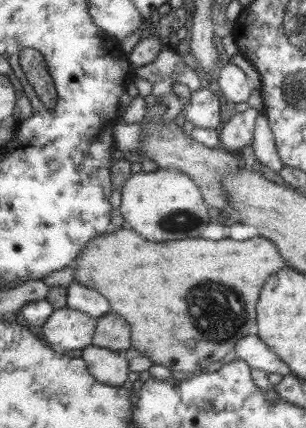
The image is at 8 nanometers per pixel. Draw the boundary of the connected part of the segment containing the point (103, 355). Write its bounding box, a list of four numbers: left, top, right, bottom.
[81,346,128,386]

